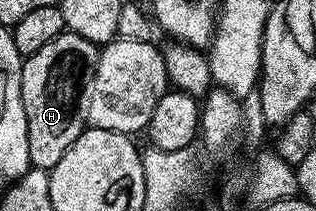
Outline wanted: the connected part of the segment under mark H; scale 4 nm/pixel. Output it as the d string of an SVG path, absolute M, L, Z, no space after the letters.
M64 30L54 41L42 45L38 53L27 56L20 68L20 92L26 113L28 134L28 161L32 167L51 171L62 153L74 145L77 137L86 130L90 81L94 81L94 69L98 65L100 47L78 37L73 31Z

